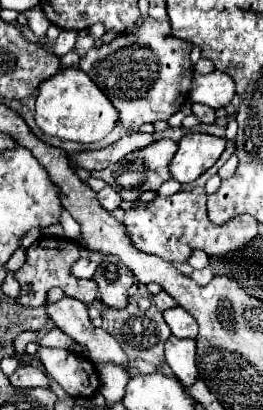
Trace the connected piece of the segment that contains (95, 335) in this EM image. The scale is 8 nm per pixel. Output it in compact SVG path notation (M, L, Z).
M63 296L55 304L45 304L45 312L61 332L65 332L77 344L87 346L91 362L115 362L127 368L125 352L111 334L91 324L83 302Z

